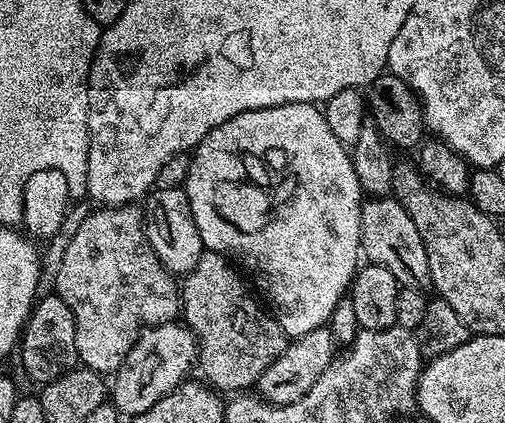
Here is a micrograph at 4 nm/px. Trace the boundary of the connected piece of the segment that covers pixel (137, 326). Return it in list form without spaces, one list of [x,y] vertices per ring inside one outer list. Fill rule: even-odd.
[[[102,205],[94,210],[98,211],[70,232],[68,250],[54,278],[54,291],[72,309],[79,364],[106,377],[120,369],[147,327],[179,318],[180,287],[146,242],[144,215],[137,206]]]

